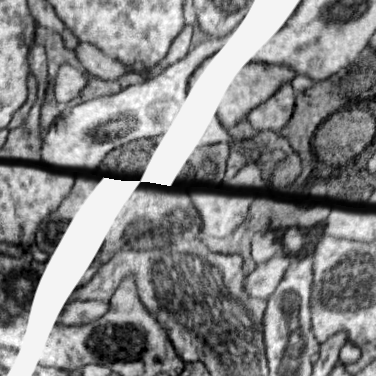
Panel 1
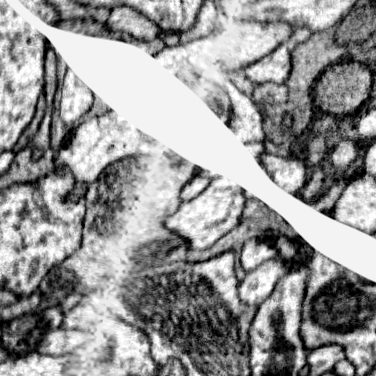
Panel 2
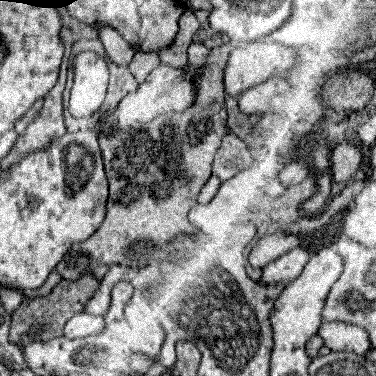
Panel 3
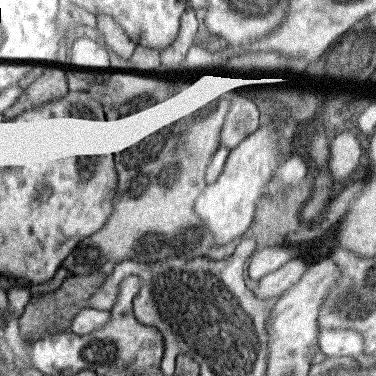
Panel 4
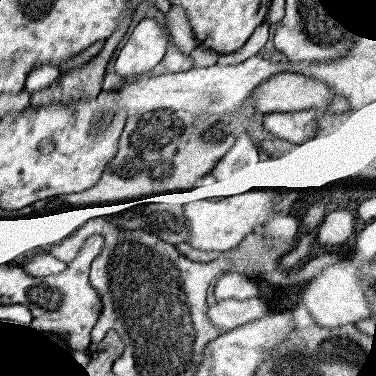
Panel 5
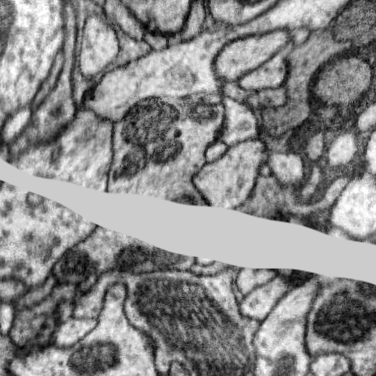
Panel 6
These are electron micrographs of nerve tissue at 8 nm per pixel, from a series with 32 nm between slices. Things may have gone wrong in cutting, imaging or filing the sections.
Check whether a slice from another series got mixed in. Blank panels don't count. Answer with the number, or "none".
none

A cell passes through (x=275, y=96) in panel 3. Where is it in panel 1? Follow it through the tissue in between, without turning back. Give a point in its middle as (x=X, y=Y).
(x=273, y=116)

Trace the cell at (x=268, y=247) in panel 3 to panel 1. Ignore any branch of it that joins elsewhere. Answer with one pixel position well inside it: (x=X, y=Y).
(x=265, y=246)

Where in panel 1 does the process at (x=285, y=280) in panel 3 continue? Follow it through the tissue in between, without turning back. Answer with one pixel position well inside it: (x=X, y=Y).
(x=265, y=280)

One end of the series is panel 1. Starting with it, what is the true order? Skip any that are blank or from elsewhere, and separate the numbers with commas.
1, 2, 6, 5, 4, 3

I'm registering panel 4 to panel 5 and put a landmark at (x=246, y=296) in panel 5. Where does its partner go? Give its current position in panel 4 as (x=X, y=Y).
(x=278, y=263)

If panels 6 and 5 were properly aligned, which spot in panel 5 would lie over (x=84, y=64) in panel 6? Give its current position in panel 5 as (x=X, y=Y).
(x=121, y=59)

